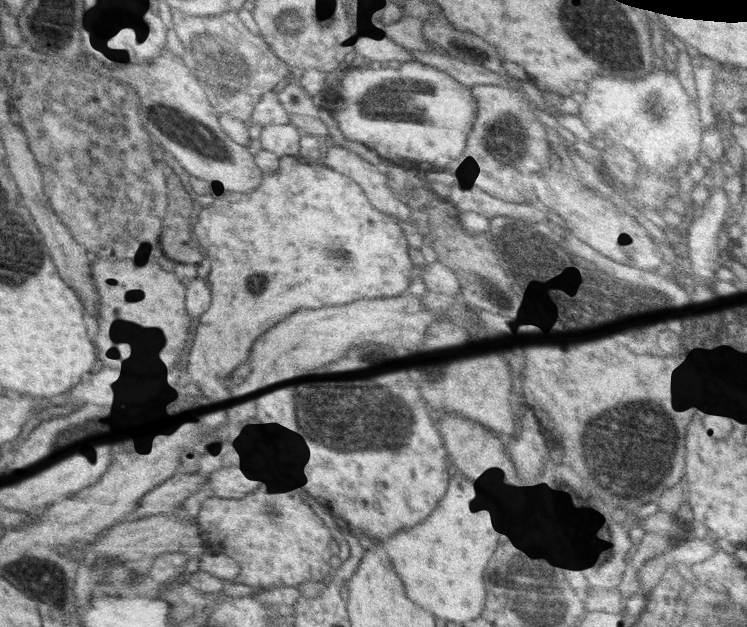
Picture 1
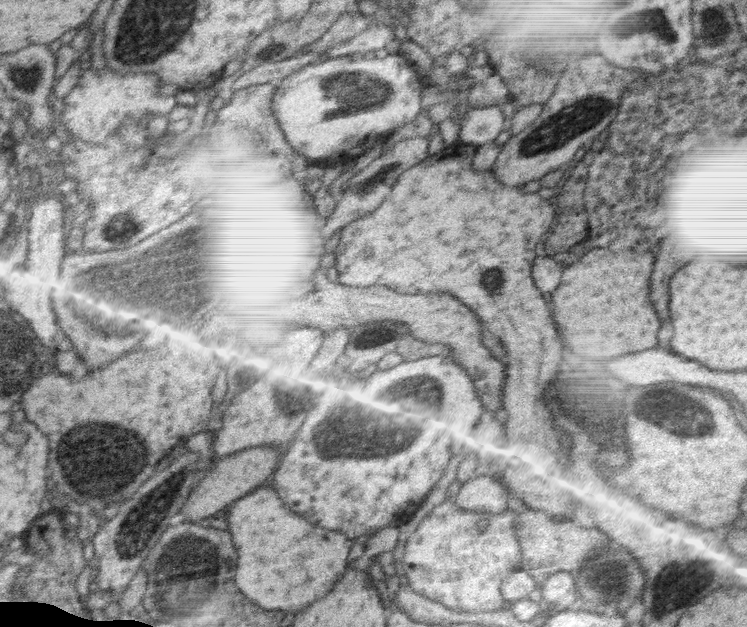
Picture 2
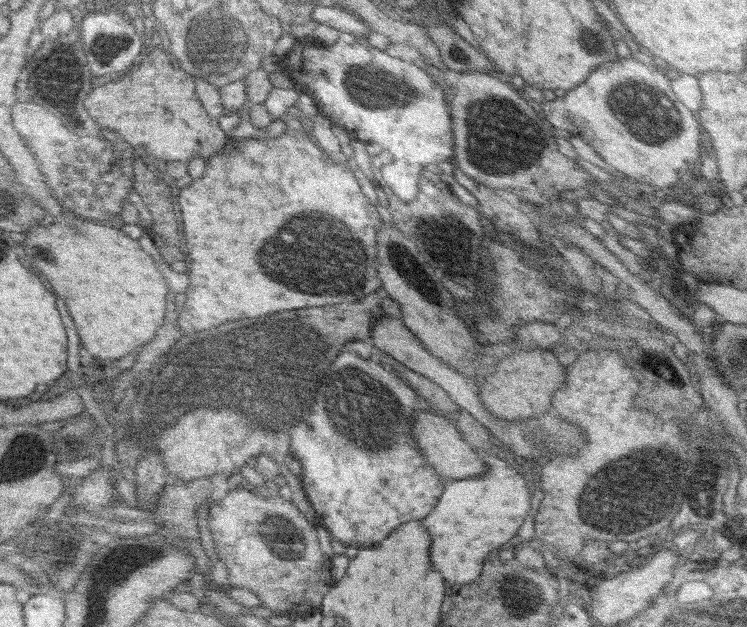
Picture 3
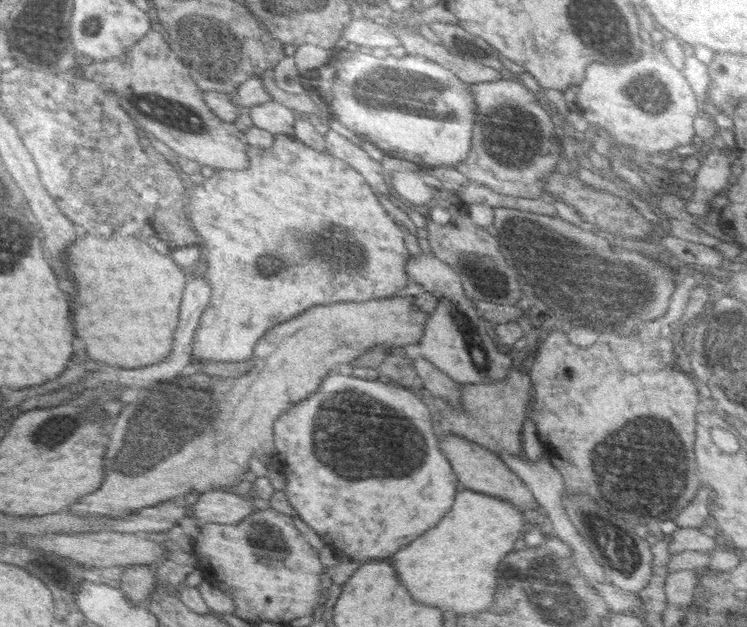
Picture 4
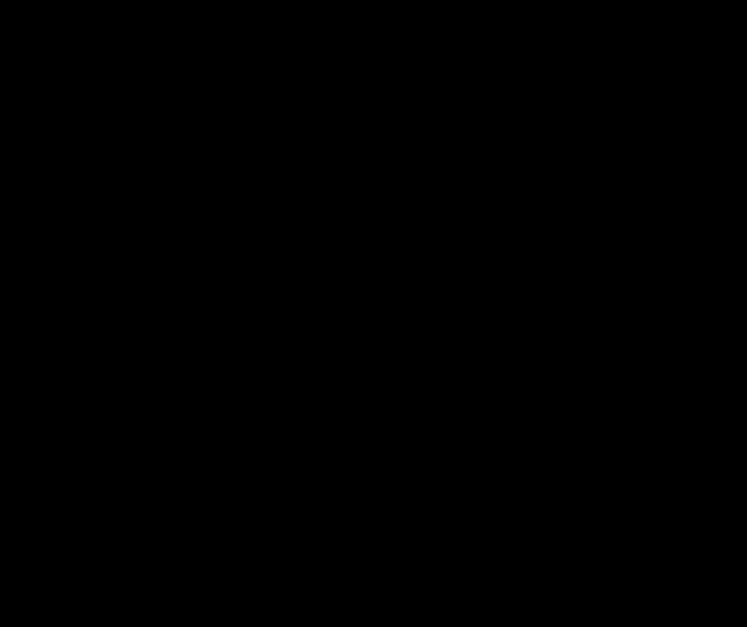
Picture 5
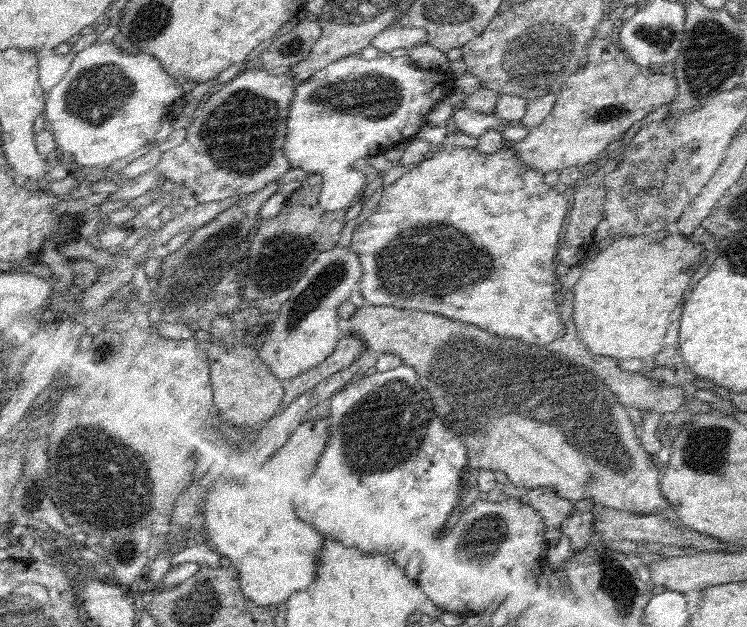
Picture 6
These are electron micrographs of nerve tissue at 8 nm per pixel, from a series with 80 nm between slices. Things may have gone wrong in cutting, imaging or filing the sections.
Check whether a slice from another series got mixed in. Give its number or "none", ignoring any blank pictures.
none

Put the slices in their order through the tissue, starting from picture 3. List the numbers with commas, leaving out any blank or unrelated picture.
3, 6, 4, 1, 2

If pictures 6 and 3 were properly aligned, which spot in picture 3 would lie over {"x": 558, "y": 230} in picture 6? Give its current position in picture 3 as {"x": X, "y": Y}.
{"x": 187, "y": 223}

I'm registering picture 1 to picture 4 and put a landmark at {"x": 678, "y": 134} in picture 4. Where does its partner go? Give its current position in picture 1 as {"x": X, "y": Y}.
{"x": 684, "y": 157}

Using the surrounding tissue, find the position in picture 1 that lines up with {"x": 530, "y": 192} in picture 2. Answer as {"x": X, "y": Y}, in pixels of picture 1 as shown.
{"x": 225, "y": 199}

